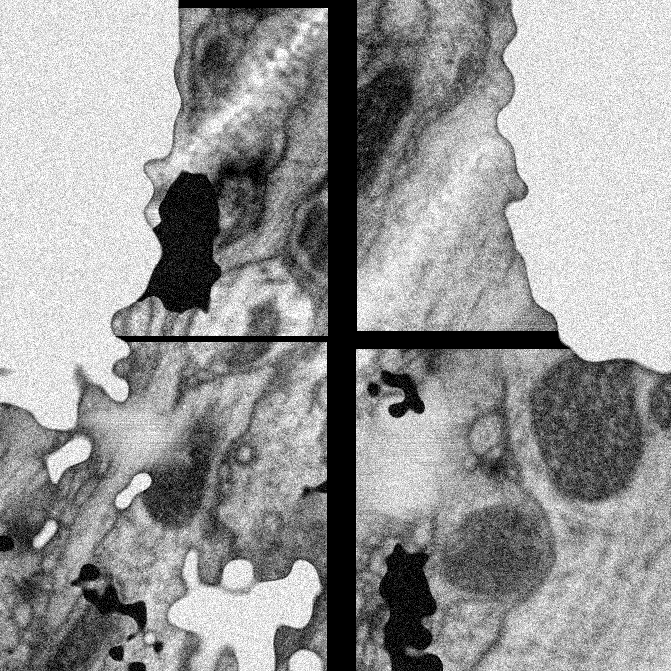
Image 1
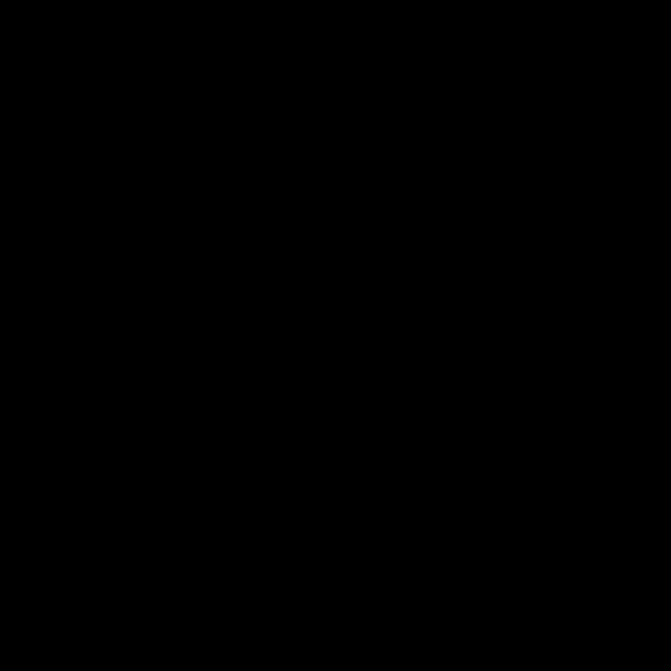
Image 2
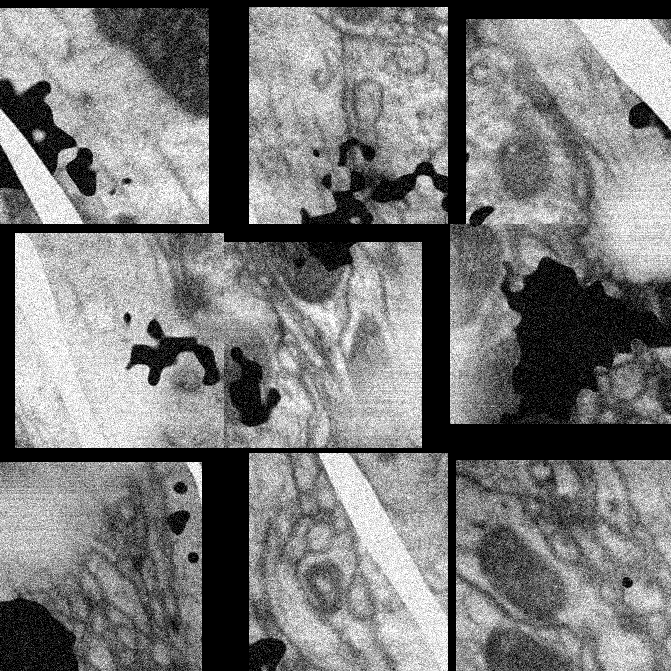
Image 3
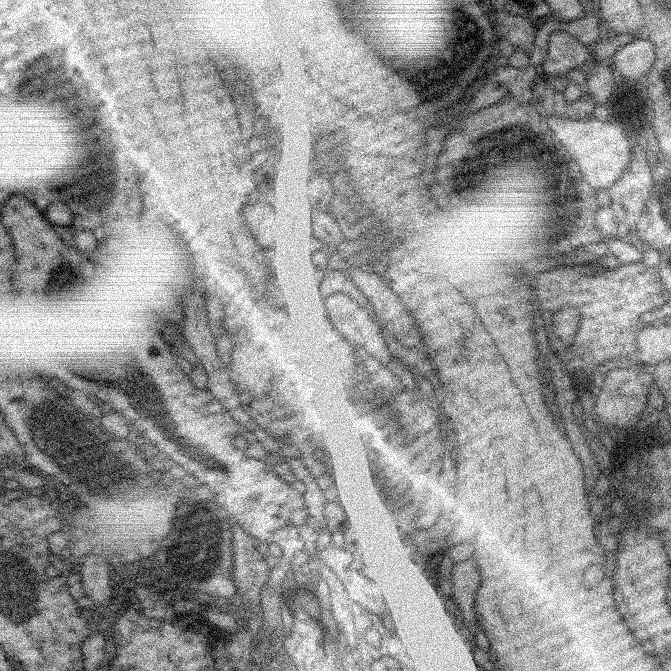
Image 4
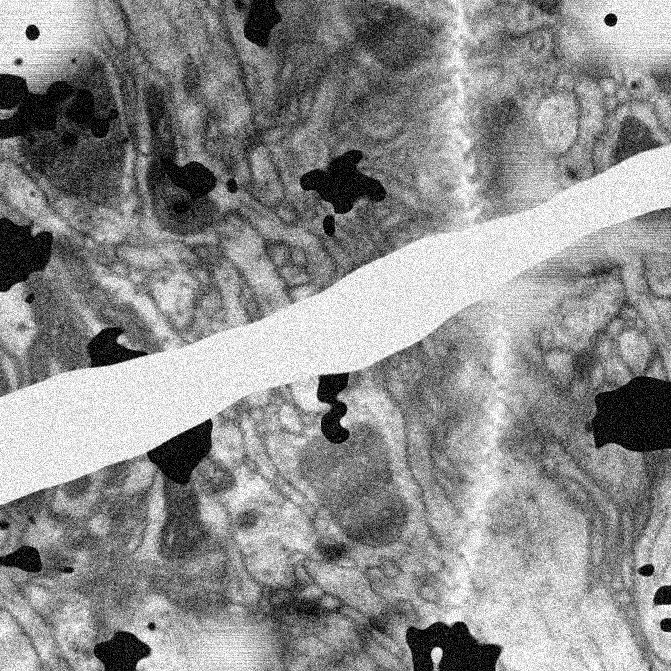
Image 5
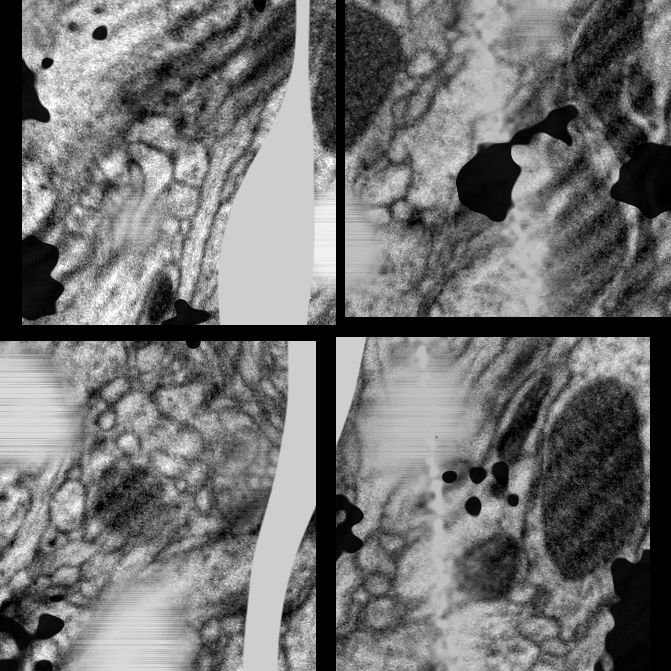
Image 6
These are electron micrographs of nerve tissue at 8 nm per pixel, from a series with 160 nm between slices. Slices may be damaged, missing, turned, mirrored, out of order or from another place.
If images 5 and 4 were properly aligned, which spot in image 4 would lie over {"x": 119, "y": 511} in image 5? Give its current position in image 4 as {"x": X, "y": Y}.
{"x": 78, "y": 488}

